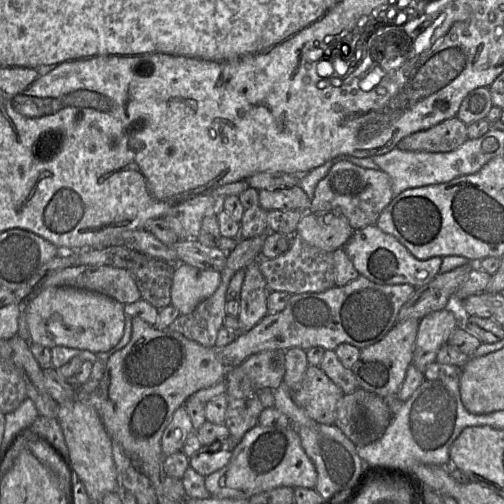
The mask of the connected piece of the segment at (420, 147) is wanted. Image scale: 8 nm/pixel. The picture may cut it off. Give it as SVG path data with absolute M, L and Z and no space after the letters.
M455 116L403 138L397 148L412 152L450 152L467 140L467 124Z

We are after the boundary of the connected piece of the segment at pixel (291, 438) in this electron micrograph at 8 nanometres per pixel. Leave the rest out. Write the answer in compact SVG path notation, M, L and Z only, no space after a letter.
M256 425L236 444L226 466L205 477L205 487L212 497L249 499L278 487L314 489L317 471L305 453L293 427L274 428Z

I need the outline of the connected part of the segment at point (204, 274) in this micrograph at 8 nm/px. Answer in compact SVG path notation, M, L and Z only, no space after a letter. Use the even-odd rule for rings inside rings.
M177 264L171 286L171 304L180 314L189 314L202 301L209 298L220 283L219 271Z

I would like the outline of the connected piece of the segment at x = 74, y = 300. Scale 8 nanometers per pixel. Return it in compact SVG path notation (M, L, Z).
M47 287L25 308L30 343L53 348L64 346L93 353L107 352L121 340L125 326L124 305L104 294L75 287Z

